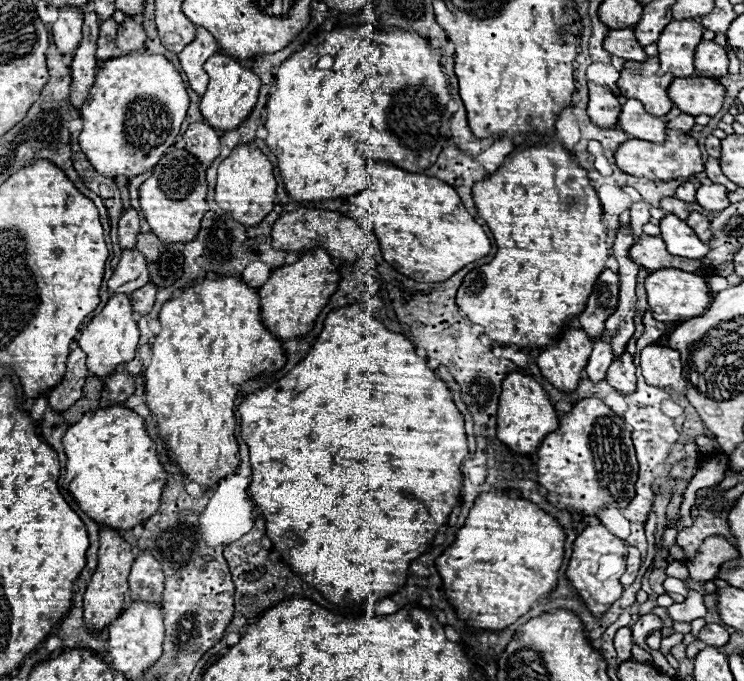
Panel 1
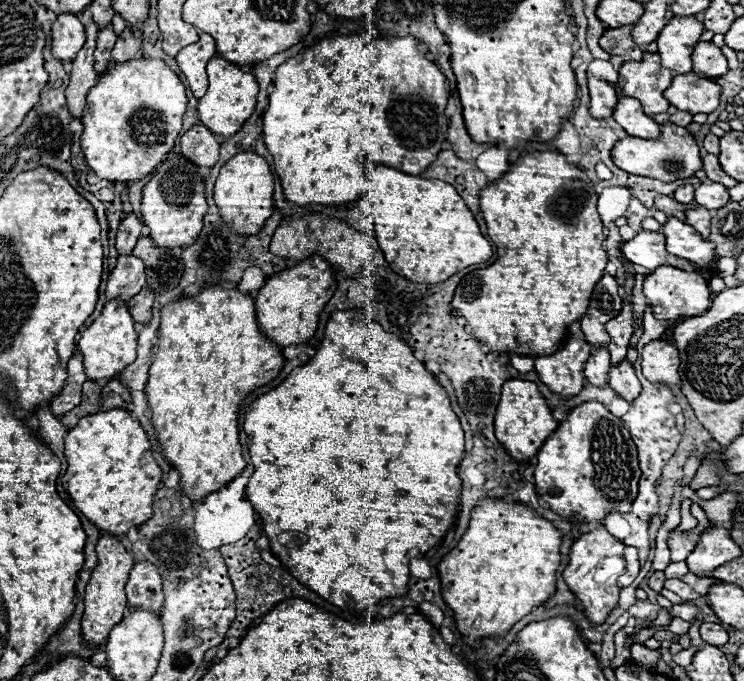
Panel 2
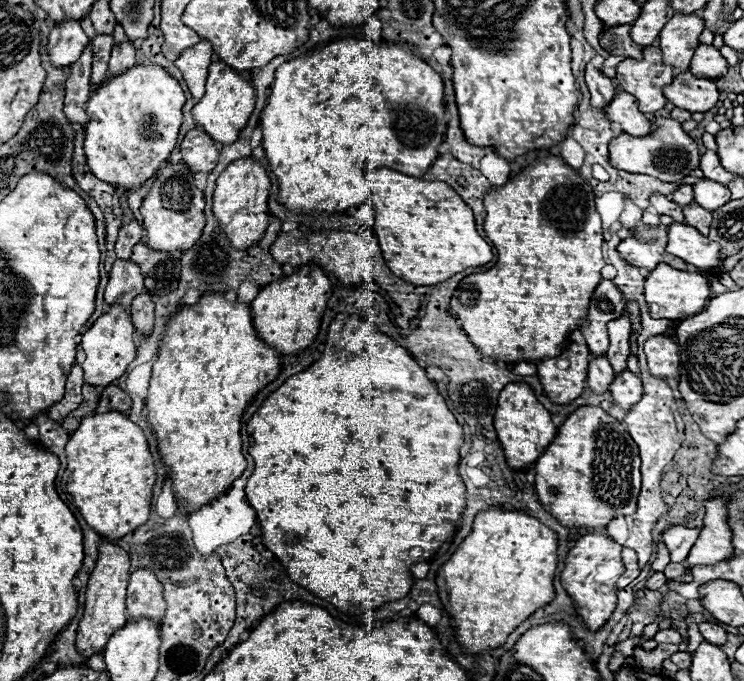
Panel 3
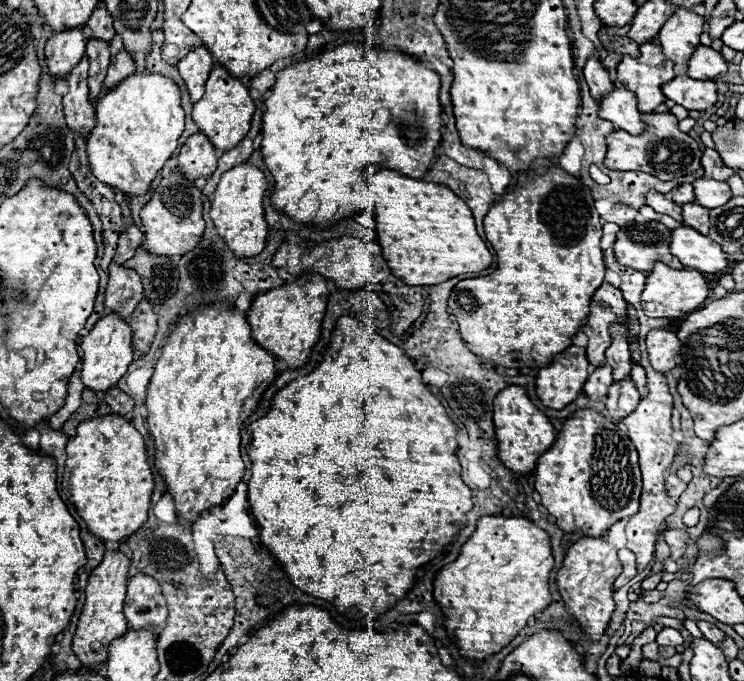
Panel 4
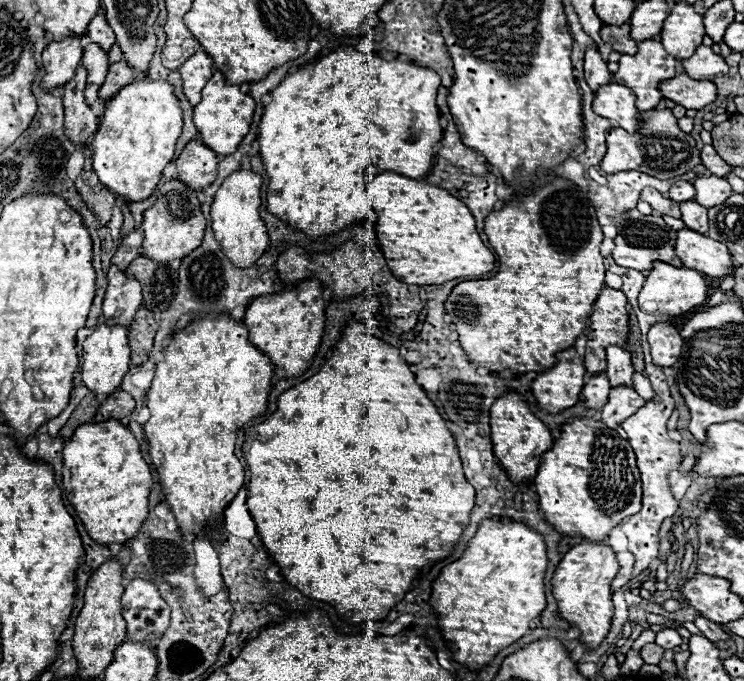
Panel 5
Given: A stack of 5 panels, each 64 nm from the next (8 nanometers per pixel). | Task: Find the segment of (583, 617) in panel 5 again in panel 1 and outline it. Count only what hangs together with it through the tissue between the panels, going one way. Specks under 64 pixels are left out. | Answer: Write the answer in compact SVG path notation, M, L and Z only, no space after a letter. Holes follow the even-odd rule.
M588 526L574 542L572 558L566 568L566 578L576 588L578 596L588 606L594 618L602 618L608 608L622 596L622 584L618 578L626 572L626 542L606 530L606 526Z

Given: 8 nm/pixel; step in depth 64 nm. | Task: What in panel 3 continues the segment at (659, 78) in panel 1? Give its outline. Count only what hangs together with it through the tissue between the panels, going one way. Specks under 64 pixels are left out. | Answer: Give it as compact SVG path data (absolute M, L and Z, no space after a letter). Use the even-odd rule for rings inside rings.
M642 48L642 60L622 60L616 66L616 84L620 90L636 96L640 110L652 114L664 108L666 98L662 98L662 88L674 78L672 68L662 62L660 48Z

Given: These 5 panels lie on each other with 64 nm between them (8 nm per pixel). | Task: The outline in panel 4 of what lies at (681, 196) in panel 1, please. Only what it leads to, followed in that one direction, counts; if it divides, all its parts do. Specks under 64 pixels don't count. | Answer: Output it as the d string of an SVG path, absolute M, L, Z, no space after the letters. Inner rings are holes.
M684 182L684 184L676 186L676 188L670 192L670 196L672 196L672 200L678 202L680 206L682 206L682 204L688 204L688 202L694 202L694 190L692 190L692 184Z

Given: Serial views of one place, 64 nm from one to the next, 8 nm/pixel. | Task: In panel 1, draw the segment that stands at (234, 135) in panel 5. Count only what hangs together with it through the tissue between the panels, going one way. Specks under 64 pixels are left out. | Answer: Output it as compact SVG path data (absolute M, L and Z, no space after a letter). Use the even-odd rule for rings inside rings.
M214 54L212 58L206 60L204 70L210 76L210 84L206 94L202 96L200 102L200 112L204 120L214 128L214 130L234 130L238 128L252 112L256 100L258 100L258 90L260 90L260 78L252 70L244 70L240 62L226 54Z

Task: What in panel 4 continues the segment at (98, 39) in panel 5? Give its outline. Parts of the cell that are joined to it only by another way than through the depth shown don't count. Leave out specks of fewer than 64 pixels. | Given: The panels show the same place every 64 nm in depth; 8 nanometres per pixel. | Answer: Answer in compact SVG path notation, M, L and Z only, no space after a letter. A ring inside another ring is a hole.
M104 2L98 4L98 8L92 12L90 20L88 20L88 26L92 28L92 38L94 40L104 40L104 42L110 42L114 38L114 28L112 28L112 18L110 14L106 12L106 6Z

